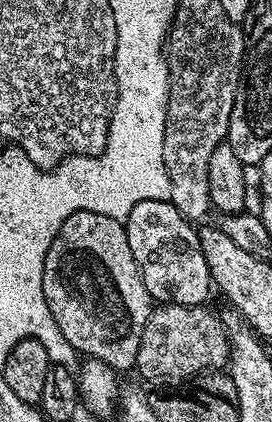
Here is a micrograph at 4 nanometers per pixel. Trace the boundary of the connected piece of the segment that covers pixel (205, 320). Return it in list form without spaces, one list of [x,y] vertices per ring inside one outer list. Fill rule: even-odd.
[[[164,303],[151,312],[141,333],[134,370],[151,383],[179,383],[202,371],[226,368],[231,357],[231,346],[222,318],[210,311],[210,306],[190,307]]]

